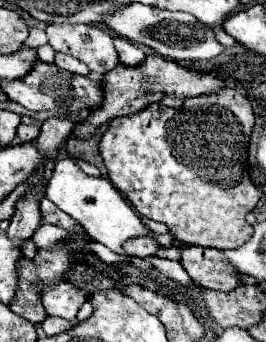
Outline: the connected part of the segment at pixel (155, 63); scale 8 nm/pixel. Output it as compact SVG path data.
M146 55L146 61L138 67L126 67L122 63L118 63L118 67L114 67L114 71L106 73L102 77L102 105L96 111L90 111L88 119L84 123L80 123L74 131L72 137L80 137L80 139L90 139L94 135L94 131L120 115L132 115L138 113L140 109L148 107L150 103L158 103L164 97L174 97L174 99L186 99L186 97L198 97L198 95L206 95L206 93L216 93L220 89L224 89L224 79L218 71L210 71L210 73L198 73L192 69L186 69L182 65L178 65L176 61L164 59L160 55Z

